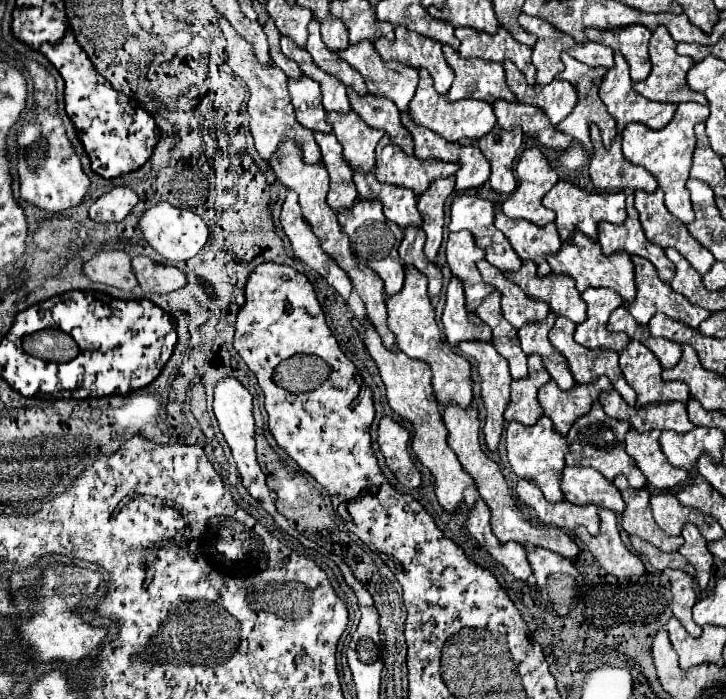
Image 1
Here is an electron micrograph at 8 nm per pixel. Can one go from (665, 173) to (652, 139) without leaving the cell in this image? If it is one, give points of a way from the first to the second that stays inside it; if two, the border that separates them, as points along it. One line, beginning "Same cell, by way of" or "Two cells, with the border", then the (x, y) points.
Same cell, by way of (671, 136)

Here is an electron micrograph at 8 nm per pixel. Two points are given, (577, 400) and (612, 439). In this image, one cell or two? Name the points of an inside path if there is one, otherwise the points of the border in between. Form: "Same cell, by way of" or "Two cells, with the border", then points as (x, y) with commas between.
Two cells, with the border (566, 437), (572, 424), (580, 416), (587, 414), (592, 409), (592, 404), (599, 399)

